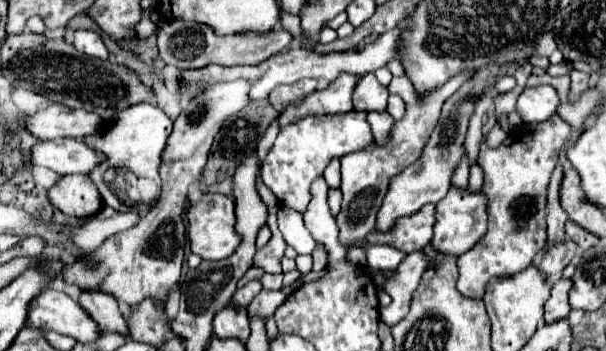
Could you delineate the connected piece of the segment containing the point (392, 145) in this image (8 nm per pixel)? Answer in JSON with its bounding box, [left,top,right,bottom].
[336,72,470,246]

